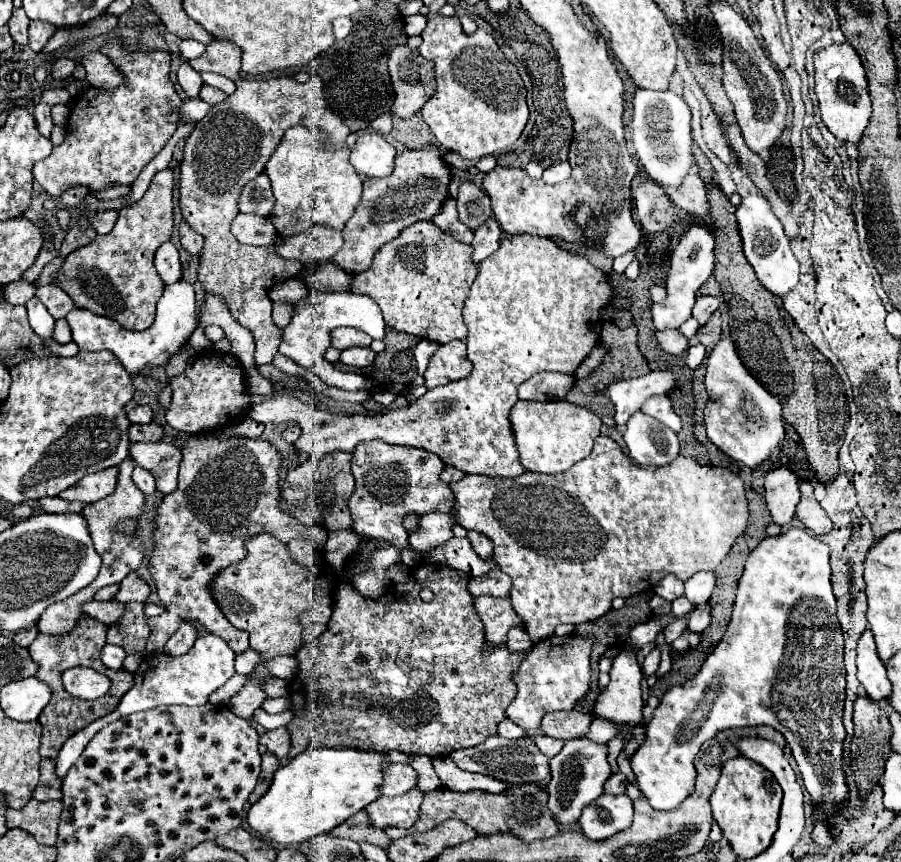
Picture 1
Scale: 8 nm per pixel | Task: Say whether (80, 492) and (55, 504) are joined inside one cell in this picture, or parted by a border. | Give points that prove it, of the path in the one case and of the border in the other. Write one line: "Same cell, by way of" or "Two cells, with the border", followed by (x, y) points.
Two cells, with the border (58, 497), (68, 501), (84, 502), (86, 505)

